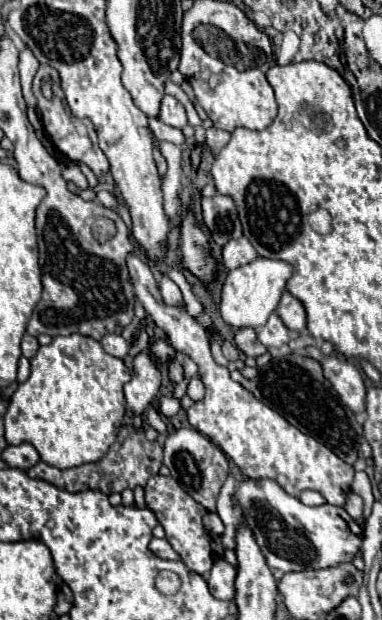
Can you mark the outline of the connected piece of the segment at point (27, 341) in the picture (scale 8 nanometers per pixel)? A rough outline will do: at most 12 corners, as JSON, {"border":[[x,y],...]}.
{"border":[[25,335],[21,351],[27,359],[33,359],[39,349],[37,339]]}

